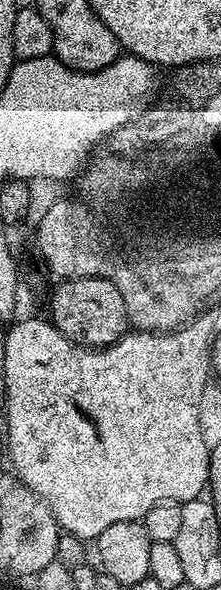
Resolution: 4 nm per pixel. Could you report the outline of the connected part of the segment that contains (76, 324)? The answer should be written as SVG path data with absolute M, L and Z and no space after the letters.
M71 278L57 283L50 298L49 321L61 334L68 336L78 346L101 348L118 342L131 329L130 317L125 312L120 288L110 279Z

